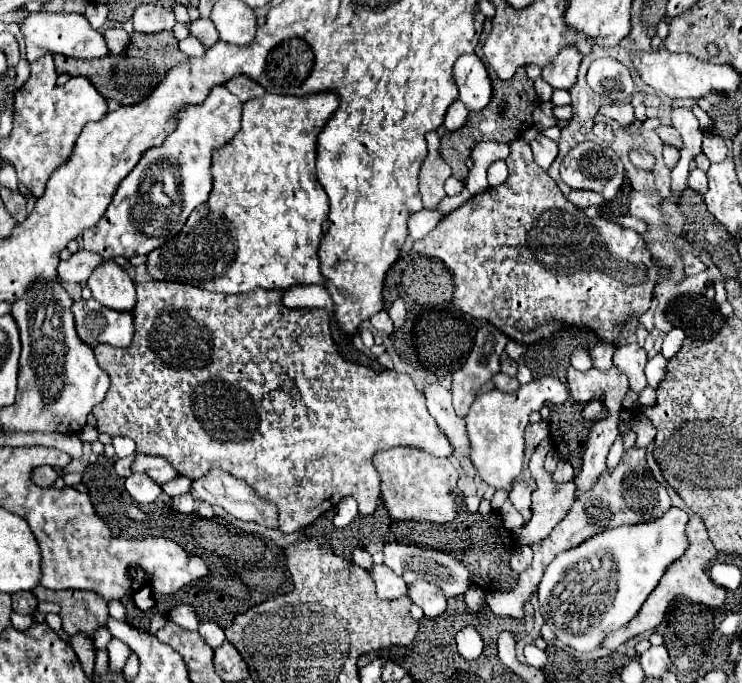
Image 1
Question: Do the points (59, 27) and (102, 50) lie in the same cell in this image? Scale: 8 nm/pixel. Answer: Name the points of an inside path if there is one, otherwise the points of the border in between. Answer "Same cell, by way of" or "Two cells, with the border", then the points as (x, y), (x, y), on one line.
Same cell, by way of (88, 33)

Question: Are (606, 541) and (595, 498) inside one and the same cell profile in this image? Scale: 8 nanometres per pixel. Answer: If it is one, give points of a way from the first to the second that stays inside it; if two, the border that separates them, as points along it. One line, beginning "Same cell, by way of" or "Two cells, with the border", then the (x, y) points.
Two cells, with the border (539, 584), (546, 567), (561, 552), (578, 547), (580, 543), (602, 531), (621, 527), (622, 525), (635, 525), (657, 519), (664, 515), (671, 506)

